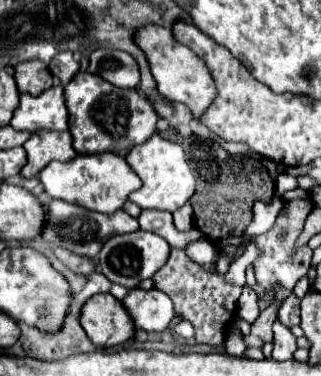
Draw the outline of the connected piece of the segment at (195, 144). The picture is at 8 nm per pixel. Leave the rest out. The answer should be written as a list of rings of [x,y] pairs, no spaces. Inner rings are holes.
[[[177,135],[175,141],[183,145],[189,165],[197,179],[197,189],[195,189],[195,195],[191,197],[191,205],[193,209],[197,209],[195,217],[197,217],[199,231],[213,243],[221,243],[223,239],[231,239],[231,237],[241,237],[247,225],[253,221],[253,201],[259,201],[259,199],[267,201],[267,197],[273,199],[275,181],[269,179],[261,163],[249,163],[249,161],[237,163],[231,159],[227,151],[223,151],[219,145],[207,139],[199,139],[195,135],[191,137]],[[251,169],[255,169],[255,181],[253,181],[253,175],[251,179],[245,179],[245,173]]]

